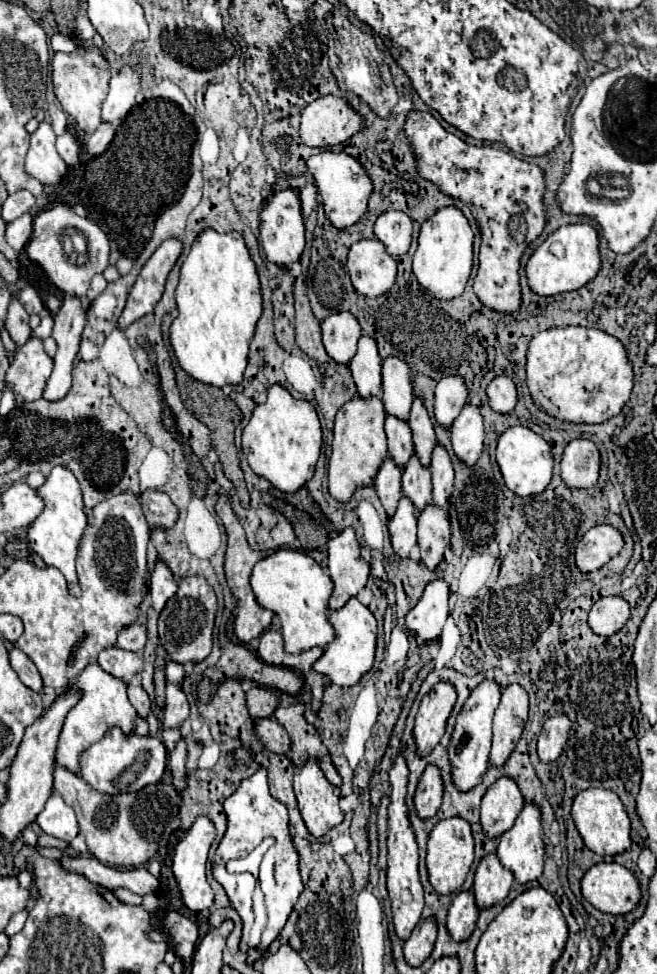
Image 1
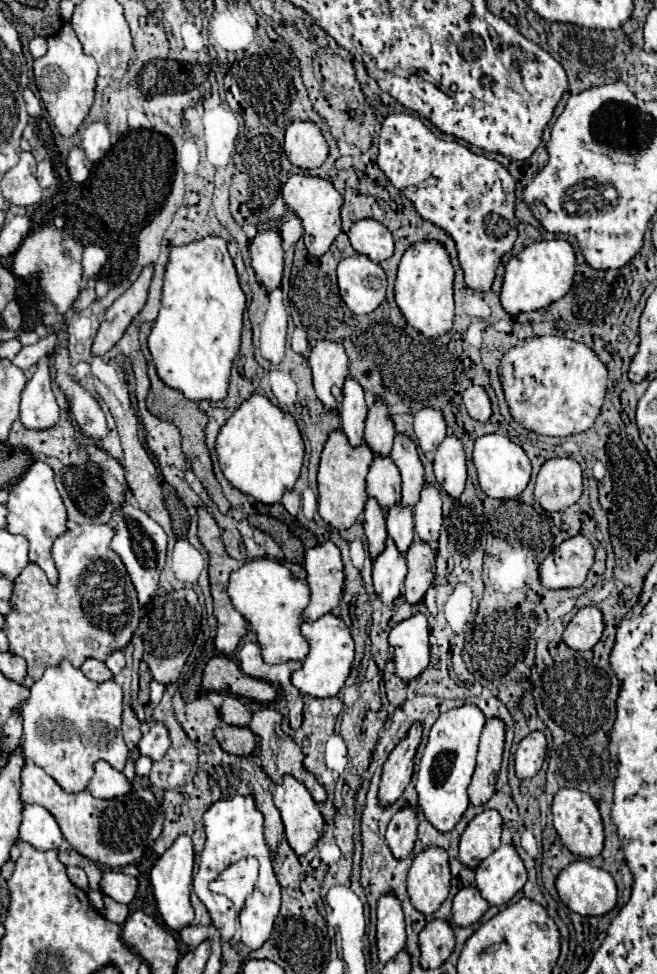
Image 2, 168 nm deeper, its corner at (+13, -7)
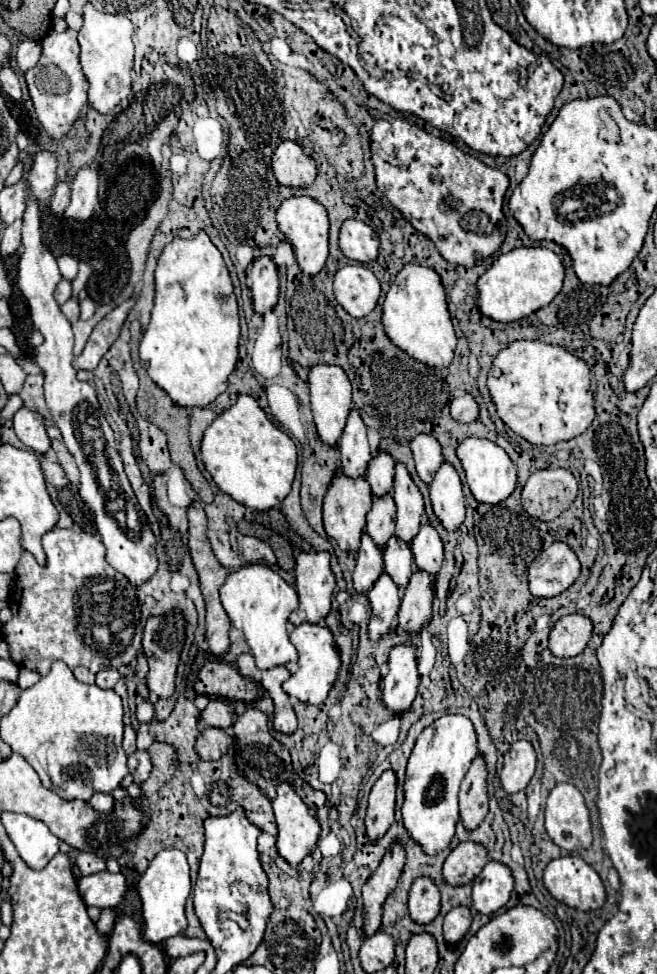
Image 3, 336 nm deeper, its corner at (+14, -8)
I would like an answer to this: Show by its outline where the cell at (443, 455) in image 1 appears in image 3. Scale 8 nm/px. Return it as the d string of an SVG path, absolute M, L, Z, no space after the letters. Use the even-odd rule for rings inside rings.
M424 521L420 525L420 533L412 539L412 553L418 569L428 571L430 575L436 575L442 565L442 539L436 531L436 527L430 521Z

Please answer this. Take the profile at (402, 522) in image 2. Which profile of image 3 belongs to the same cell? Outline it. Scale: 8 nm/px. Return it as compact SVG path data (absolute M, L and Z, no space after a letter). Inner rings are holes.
M392 535L384 547L384 569L398 587L406 587L414 571L410 545L406 541L400 541L396 535Z

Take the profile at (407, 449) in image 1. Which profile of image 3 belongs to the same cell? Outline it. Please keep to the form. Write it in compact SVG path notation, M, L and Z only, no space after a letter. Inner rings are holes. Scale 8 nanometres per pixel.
M392 493L374 497L366 519L368 519L366 525L368 535L380 549L384 549L388 537L394 533L394 523L396 523L396 503L392 499Z

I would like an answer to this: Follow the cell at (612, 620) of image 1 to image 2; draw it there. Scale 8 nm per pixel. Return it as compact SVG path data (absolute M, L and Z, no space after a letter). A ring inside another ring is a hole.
M595 606L579 608L563 632L563 642L573 650L589 650L597 644L605 628L603 614Z

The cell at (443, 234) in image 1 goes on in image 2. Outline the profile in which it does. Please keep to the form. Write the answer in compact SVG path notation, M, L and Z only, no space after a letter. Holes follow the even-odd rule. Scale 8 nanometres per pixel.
M415 244L409 248L395 278L395 304L403 320L425 338L445 336L453 328L453 266L443 244Z

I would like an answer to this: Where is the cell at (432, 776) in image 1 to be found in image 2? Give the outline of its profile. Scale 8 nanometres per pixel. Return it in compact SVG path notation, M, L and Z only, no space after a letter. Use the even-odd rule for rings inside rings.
M409 806L399 810L391 818L391 822L387 826L385 840L387 840L391 854L397 860L403 860L413 852L413 846L415 846L415 840L417 840L417 818L415 818L415 812Z

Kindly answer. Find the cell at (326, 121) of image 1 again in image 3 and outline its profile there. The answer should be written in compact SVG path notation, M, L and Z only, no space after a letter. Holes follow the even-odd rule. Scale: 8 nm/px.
M294 139L282 141L272 155L272 169L280 185L306 187L316 179L316 161L304 155L302 145Z

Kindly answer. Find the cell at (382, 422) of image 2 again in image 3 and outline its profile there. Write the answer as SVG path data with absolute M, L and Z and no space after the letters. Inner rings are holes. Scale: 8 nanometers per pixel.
M378 451L372 455L372 461L368 463L366 479L372 487L374 495L384 495L392 491L394 481L394 457L388 451Z

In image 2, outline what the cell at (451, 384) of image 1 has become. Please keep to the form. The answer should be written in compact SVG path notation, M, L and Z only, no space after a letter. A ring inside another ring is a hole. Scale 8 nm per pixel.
M423 408L421 412L415 414L413 430L417 436L419 448L423 450L423 454L429 454L429 452L435 452L445 438L445 420L441 412L433 408Z

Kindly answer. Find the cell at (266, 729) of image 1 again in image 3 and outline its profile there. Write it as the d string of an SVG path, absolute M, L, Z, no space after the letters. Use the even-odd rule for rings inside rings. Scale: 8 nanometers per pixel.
M204 727L196 741L196 751L202 759L212 761L212 759L218 759L218 755L226 755L228 749L234 745L236 745L234 737L230 737L224 729Z

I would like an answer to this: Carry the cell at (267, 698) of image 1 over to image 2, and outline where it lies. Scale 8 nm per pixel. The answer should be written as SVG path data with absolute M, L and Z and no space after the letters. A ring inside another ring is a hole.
M225 696L221 704L221 720L231 726L247 726L249 724L251 710L237 698L237 696Z

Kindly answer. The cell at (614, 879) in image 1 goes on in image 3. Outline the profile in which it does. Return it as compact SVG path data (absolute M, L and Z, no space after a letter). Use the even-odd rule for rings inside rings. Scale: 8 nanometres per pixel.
M582 857L552 859L544 871L544 885L552 897L580 911L596 911L606 903L600 875Z

